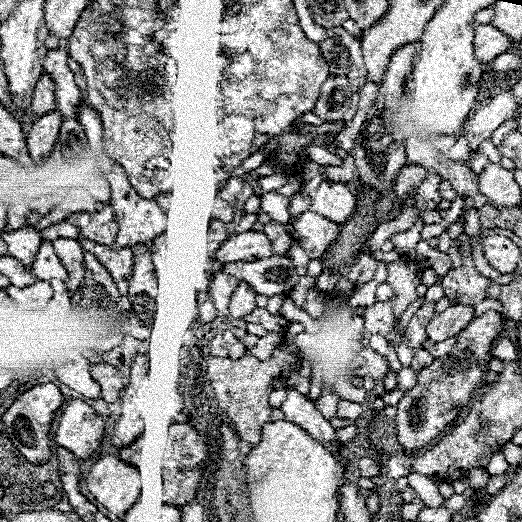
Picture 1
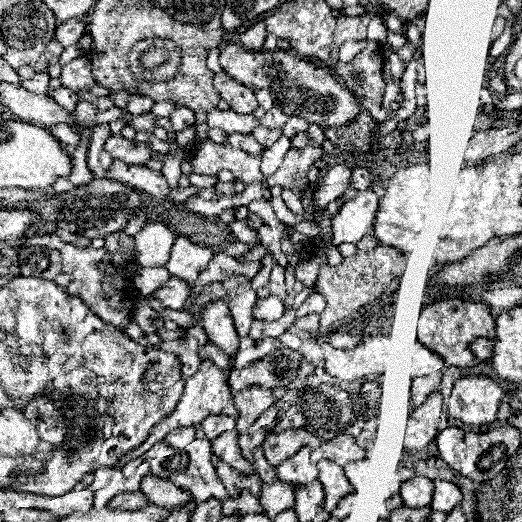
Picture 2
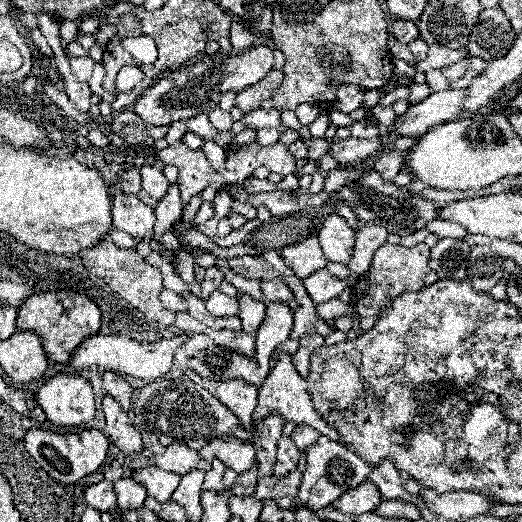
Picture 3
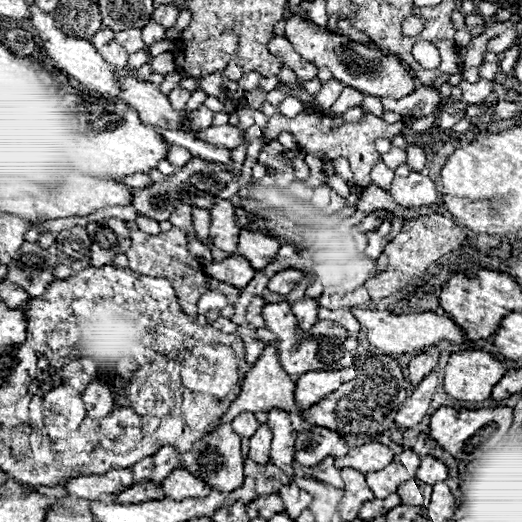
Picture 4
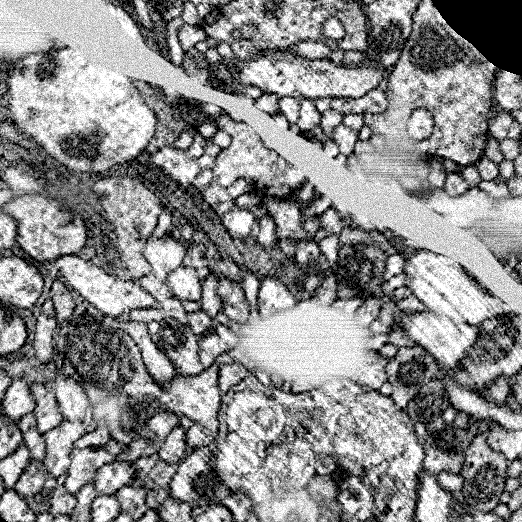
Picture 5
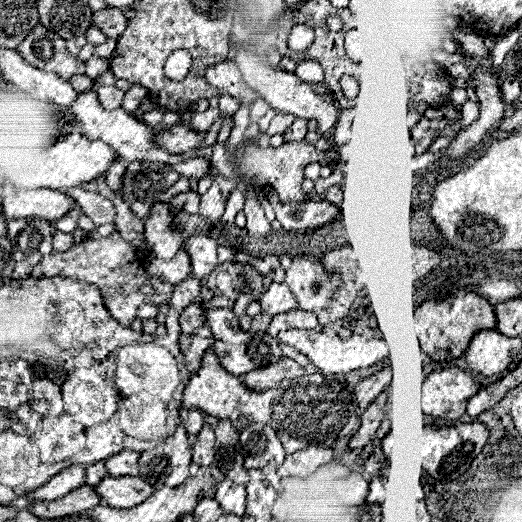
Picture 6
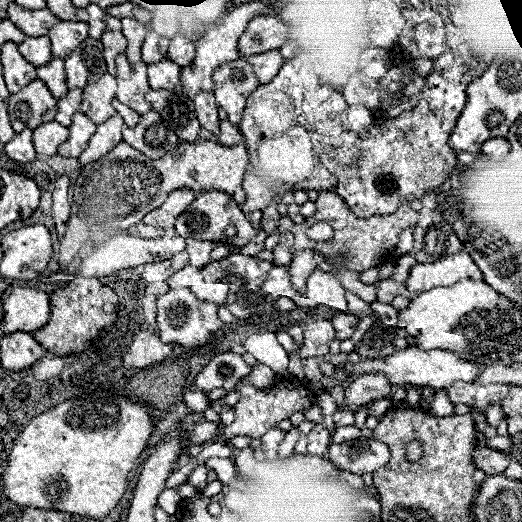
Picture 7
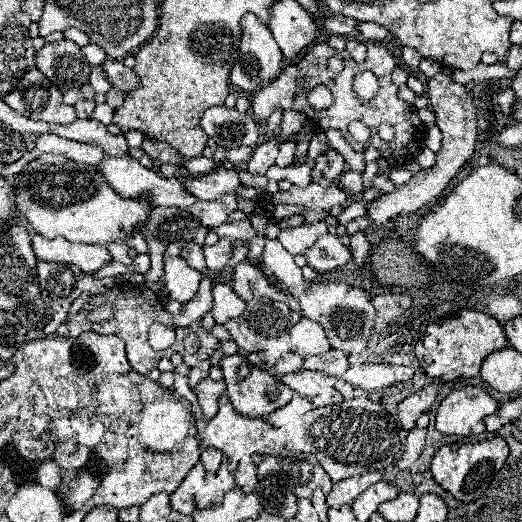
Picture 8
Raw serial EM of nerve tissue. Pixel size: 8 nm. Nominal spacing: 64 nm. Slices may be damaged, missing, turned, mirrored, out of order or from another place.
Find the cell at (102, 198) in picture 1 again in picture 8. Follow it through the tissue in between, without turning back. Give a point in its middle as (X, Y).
(212, 458)

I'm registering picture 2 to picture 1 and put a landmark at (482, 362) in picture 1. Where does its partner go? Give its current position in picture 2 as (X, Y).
(270, 50)

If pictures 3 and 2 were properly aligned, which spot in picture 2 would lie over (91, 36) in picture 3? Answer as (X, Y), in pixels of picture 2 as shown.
(393, 37)

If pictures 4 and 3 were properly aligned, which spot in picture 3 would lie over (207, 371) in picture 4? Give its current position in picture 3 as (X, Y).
(342, 383)

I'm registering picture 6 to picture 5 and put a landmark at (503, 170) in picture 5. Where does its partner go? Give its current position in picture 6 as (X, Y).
(82, 61)

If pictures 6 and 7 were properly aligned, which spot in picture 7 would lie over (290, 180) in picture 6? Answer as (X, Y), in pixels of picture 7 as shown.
(246, 399)

